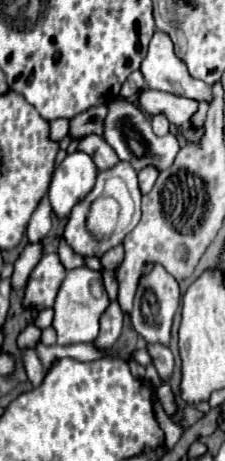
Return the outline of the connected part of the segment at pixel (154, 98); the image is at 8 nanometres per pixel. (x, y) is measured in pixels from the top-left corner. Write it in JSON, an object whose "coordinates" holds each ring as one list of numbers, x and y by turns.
{"coordinates":[[145,90,139,98,139,104,143,110,151,116,165,114,171,124,179,128,179,134,191,144,199,142,203,136,203,128,197,128,191,122,191,116,197,114,199,104,197,100,189,100,185,96,173,96,169,92,157,92,157,90]]}

